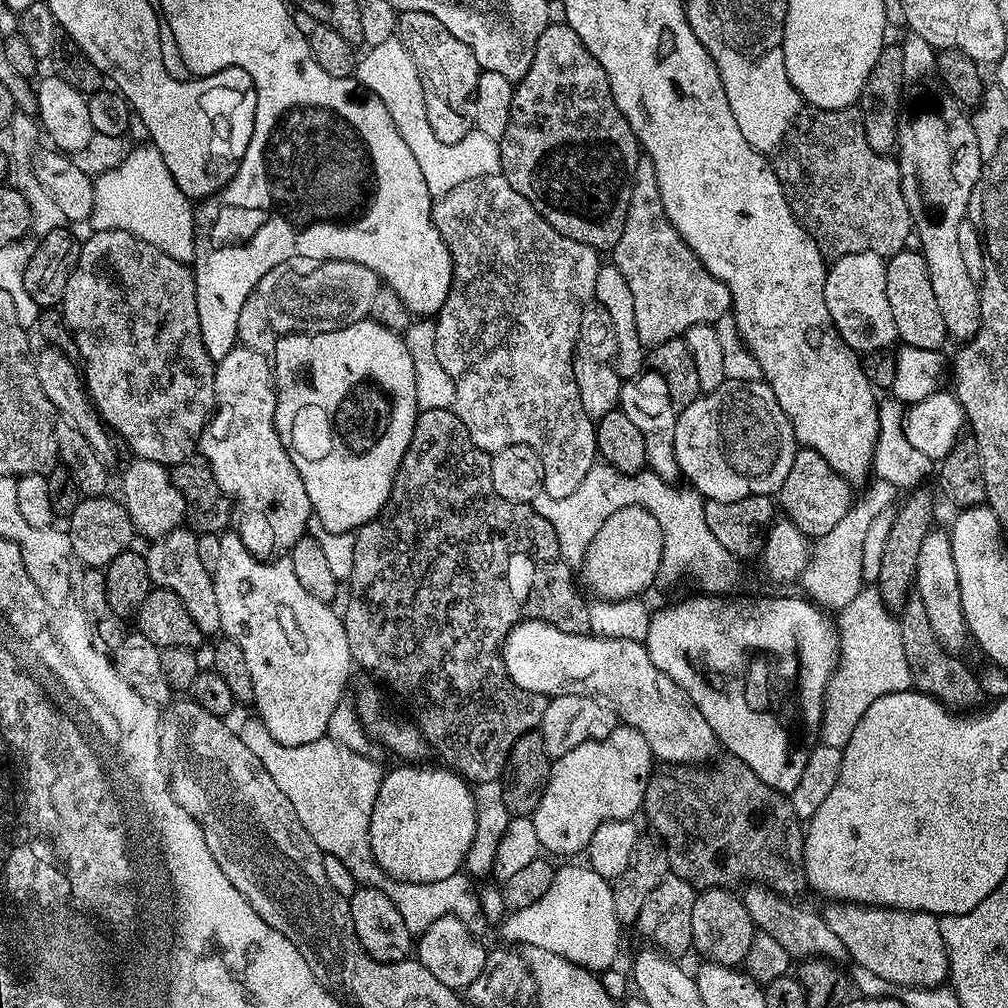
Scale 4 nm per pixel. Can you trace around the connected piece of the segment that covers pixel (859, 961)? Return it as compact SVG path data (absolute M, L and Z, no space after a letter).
M832 902L827 905L828 909L823 909L822 915L826 926L830 930L834 930L834 934L838 934L838 942L842 942L845 953L852 956L852 964L857 968L865 968L871 970L873 974L878 974L878 978L886 978L886 982L890 982L893 986L901 988L938 988L941 987L949 979L948 975L948 951L942 942L942 930L940 929L940 921L938 917L929 912L907 912L906 910L898 910L897 908L873 908L870 904L853 904L851 902Z

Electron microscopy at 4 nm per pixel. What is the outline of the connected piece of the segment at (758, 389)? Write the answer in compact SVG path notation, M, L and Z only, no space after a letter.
M763 379L754 382L725 380L718 390L705 392L685 408L679 409L674 426L674 458L680 467L680 475L705 500L714 502L738 502L738 498L772 496L779 493L790 466L798 451L796 435L790 426L790 418L778 406L774 390Z

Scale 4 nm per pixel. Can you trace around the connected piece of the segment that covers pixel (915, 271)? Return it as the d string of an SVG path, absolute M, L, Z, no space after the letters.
M905 250L887 257L886 298L890 298L890 314L894 314L896 335L904 344L918 346L922 350L943 349L948 336L946 322L938 311L934 299L934 286L930 286L930 270L926 258L918 250Z

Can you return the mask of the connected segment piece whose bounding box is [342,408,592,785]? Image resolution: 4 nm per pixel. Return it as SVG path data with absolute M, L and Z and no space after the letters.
M452 408L426 410L417 415L410 446L398 466L396 477L392 480L392 492L388 495L388 501L375 518L366 522L356 532L354 570L350 581L352 589L348 592L348 609L343 609L342 612L346 638L352 647L353 661L359 667L361 664L374 679L381 680L376 682L381 685L389 684L398 695L404 696L405 702L412 707L411 719L424 735L424 741L427 742L429 749L433 753L437 752L447 767L453 772L459 772L473 785L500 780L503 777L504 767L508 765L508 755L514 742L518 742L522 734L539 729L549 702L547 696L522 690L504 669L502 649L510 629L521 620L545 620L563 632L588 634L592 630L588 604L576 589L576 580L572 577L573 565L566 562L558 546L558 534L554 534L554 526L550 526L550 522L542 518L542 514L538 514L531 504L506 502L506 498L502 498L498 490L494 490L494 482L490 482L491 461L491 455L472 441L470 430L462 426Z

